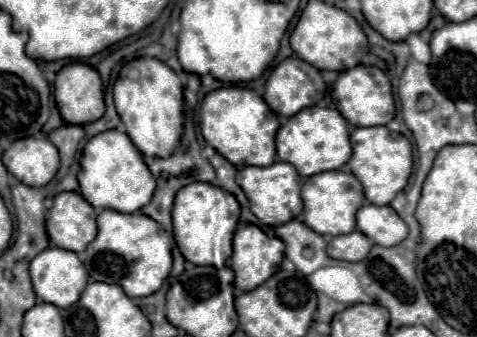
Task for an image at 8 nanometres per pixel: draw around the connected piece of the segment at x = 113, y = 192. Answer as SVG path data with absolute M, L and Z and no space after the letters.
M110 129L94 135L82 153L80 173L78 173L82 197L96 209L114 209L120 213L140 211L150 203L156 189L156 179L146 167L142 153L134 147L130 137L118 129Z

